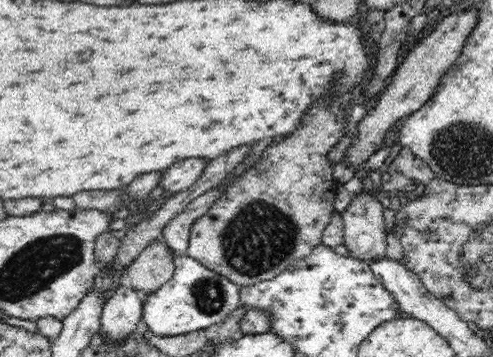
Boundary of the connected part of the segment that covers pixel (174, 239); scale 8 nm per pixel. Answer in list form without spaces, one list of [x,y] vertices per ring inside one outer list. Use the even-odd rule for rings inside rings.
[[[225,186],[203,193],[187,204],[186,208],[175,219],[169,221],[167,227],[163,229],[162,241],[171,253],[175,255],[188,251],[193,223],[213,205],[215,199],[223,193],[224,189]]]

